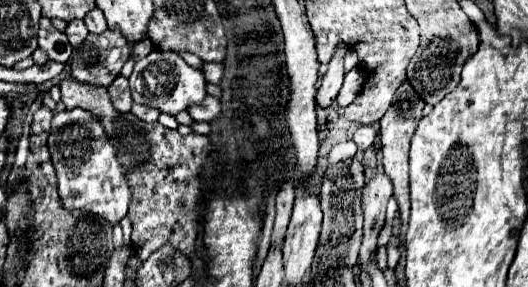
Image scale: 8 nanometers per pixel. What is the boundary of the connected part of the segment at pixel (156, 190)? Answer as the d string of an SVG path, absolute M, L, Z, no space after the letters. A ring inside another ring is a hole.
M69 77L59 83L59 89L65 107L81 107L95 113L117 151L117 159L121 161L127 173L127 181L133 189L127 217L133 223L131 241L135 255L145 261L159 247L173 245L183 255L191 257L195 253L199 227L197 207L201 199L201 181L197 173L209 159L209 139L197 133L179 135L161 123L145 123L131 113L117 113L105 87L83 85Z

